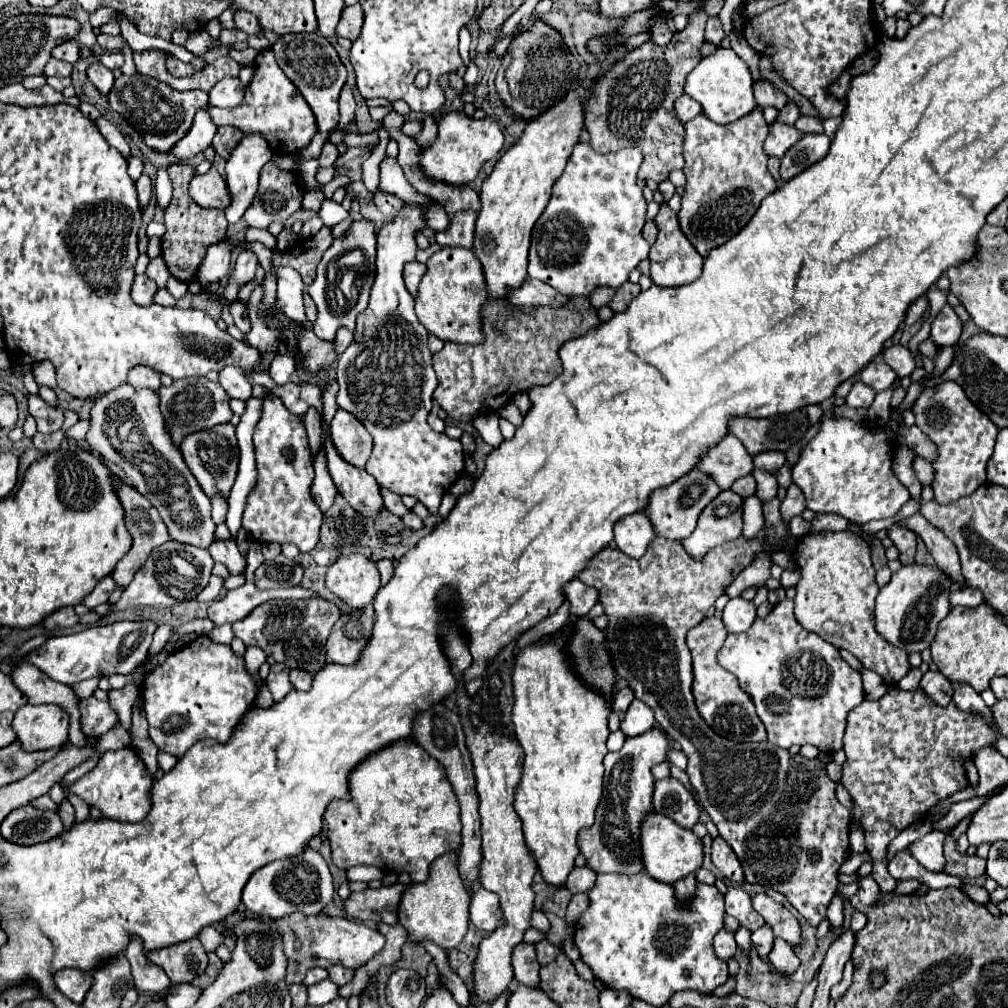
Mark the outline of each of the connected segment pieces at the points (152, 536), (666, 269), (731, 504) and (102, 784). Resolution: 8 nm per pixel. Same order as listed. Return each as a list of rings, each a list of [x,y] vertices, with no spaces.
[[[119,483],[119,499],[121,499],[123,509],[125,509],[125,515],[127,515],[127,521],[125,521],[125,523],[127,523],[127,529],[129,529],[129,533],[133,535],[133,547],[131,547],[131,551],[119,561],[119,565],[115,567],[115,571],[113,571],[111,577],[115,579],[115,583],[117,583],[119,587],[127,587],[127,583],[131,583],[135,571],[139,571],[139,567],[147,561],[151,549],[153,549],[153,547],[159,547],[159,545],[163,545],[163,543],[167,543],[167,541],[169,541],[169,535],[167,535],[167,527],[165,527],[163,519],[159,517],[159,511],[157,511],[137,489],[131,489],[131,487],[127,487],[125,483]]]
[[[663,203],[655,221],[659,225],[659,237],[657,237],[657,243],[651,247],[651,253],[649,253],[653,283],[661,285],[661,287],[679,287],[679,285],[693,283],[701,275],[703,257],[693,249],[693,245],[681,233],[679,223],[677,223],[677,213],[671,211],[667,203]]]
[[[721,491],[699,515],[691,537],[683,539],[683,547],[695,559],[701,559],[709,549],[733,541],[743,529],[743,499],[735,491]]]
[[[125,747],[119,751],[103,753],[99,763],[81,779],[75,781],[75,785],[71,787],[71,793],[79,795],[87,805],[97,807],[109,819],[135,823],[135,821],[141,821],[151,809],[151,803],[149,803],[151,785],[153,785],[153,779],[147,773],[147,767],[141,761],[141,757],[131,747]]]

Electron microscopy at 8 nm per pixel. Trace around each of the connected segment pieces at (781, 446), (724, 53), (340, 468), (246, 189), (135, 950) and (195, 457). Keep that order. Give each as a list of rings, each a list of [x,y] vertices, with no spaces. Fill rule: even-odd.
[[[801,411],[777,415],[773,419],[735,417],[729,423],[729,433],[739,437],[751,457],[763,451],[787,451],[807,429],[809,419]]]
[[[719,47],[709,57],[701,59],[701,63],[689,73],[685,93],[693,97],[697,103],[701,103],[703,113],[719,125],[727,125],[731,121],[741,119],[743,115],[749,115],[757,105],[753,99],[753,79],[747,63],[739,59],[733,49],[723,47]]]
[[[325,431],[325,459],[327,459],[327,469],[331,473],[333,483],[337,485],[339,493],[347,499],[347,503],[367,515],[367,517],[375,517],[379,513],[379,509],[383,507],[383,497],[379,493],[379,485],[377,481],[365,471],[365,469],[357,469],[351,467],[345,459],[341,459],[341,455],[335,451],[335,445],[331,443],[331,433]]]
[[[261,135],[243,137],[237,149],[227,159],[225,173],[231,205],[225,209],[225,219],[229,221],[229,225],[235,225],[243,217],[247,207],[251,207],[255,191],[259,189],[259,171],[271,159],[273,153]]]
[[[135,937],[131,939],[131,943],[129,943],[127,951],[125,951],[125,957],[131,963],[133,983],[135,983],[137,991],[159,995],[159,993],[163,993],[165,989],[171,987],[171,981],[167,979],[165,971],[147,959],[139,939],[135,939]]]
[[[231,423],[215,425],[205,431],[197,431],[189,437],[183,439],[181,443],[181,453],[183,459],[189,467],[189,471],[195,475],[197,483],[199,477],[235,477],[237,467],[239,467],[239,447],[235,439],[235,427]]]

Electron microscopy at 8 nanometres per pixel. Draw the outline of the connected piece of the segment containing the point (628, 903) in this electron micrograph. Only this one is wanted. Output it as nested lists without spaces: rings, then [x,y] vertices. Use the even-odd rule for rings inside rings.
[[[639,873],[639,875],[597,875],[597,881],[595,885],[591,887],[591,891],[587,893],[589,895],[589,909],[583,913],[583,917],[577,921],[575,925],[575,933],[573,933],[573,939],[575,939],[575,945],[577,949],[581,951],[581,961],[587,963],[593,971],[593,975],[609,989],[625,989],[629,991],[629,995],[633,999],[641,999],[641,1001],[647,1001],[655,1007],[661,1007],[663,1005],[663,997],[671,997],[673,993],[677,991],[687,991],[687,989],[693,989],[693,991],[699,991],[699,993],[705,993],[705,995],[711,995],[719,985],[723,985],[729,977],[727,973],[727,963],[717,955],[713,955],[713,937],[723,929],[723,917],[725,917],[725,907],[723,907],[723,895],[713,887],[713,885],[703,885],[703,883],[697,883],[697,897],[693,903],[689,903],[689,911],[683,911],[683,907],[675,901],[673,897],[673,887],[665,885],[665,883],[657,883],[655,879],[651,879],[647,873]],[[683,971],[689,971],[689,975],[685,975]]]

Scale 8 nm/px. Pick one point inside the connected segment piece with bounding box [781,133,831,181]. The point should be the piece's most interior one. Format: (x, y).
(812, 148)

